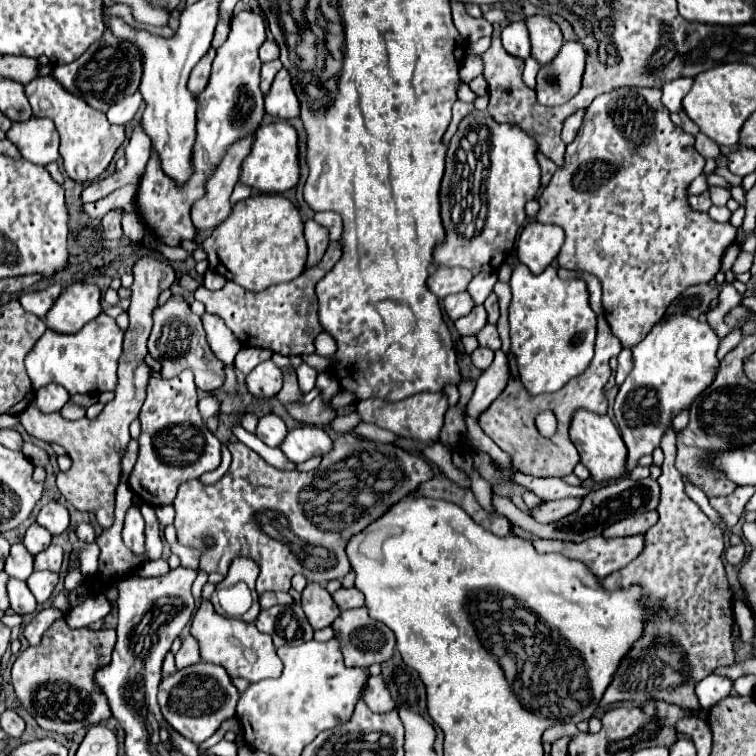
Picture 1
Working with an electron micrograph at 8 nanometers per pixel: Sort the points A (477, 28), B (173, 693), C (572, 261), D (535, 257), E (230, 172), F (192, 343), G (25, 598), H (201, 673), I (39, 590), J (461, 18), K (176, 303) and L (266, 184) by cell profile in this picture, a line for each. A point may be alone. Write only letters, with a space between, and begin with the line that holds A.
A J
B H
C
D
E
F K
G
I
L

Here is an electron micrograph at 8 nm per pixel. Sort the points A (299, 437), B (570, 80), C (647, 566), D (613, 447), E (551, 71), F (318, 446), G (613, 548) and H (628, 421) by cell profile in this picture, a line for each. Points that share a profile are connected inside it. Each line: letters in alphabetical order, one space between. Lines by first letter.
A F
B E
C
D
G
H

